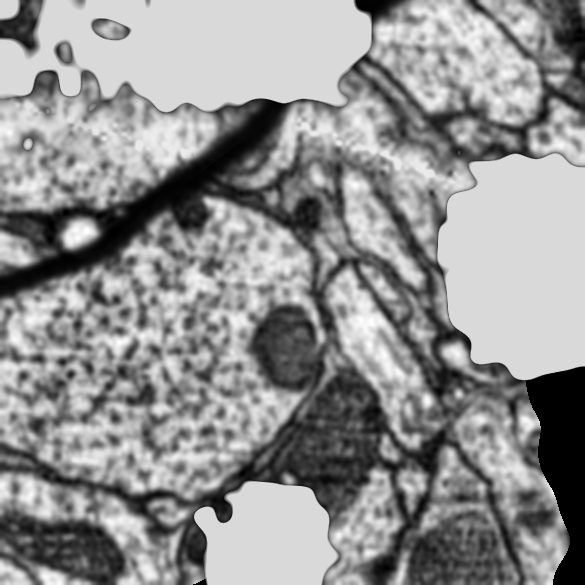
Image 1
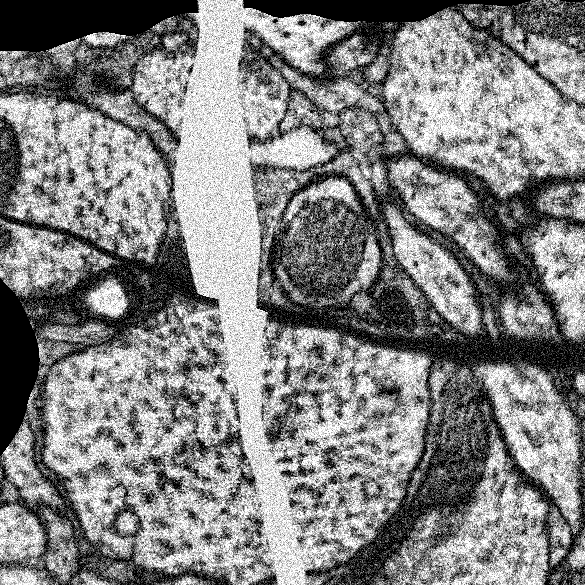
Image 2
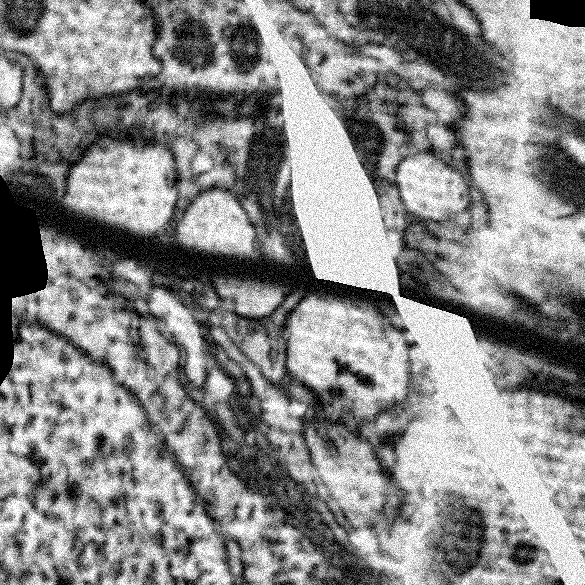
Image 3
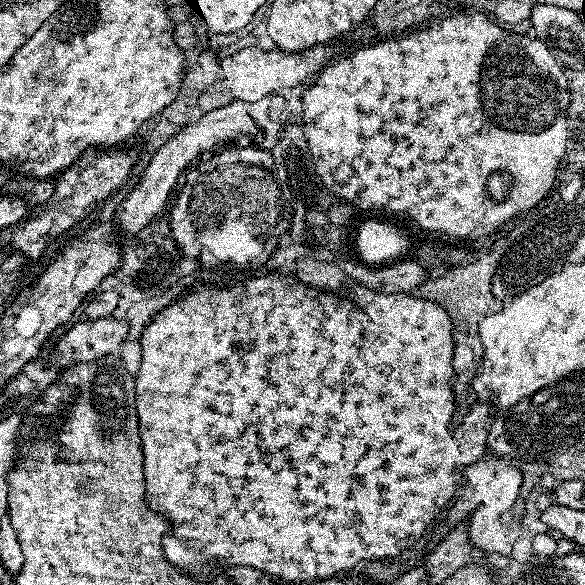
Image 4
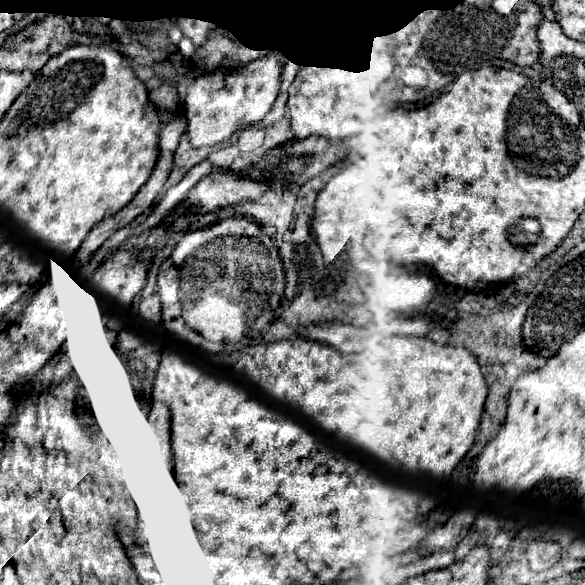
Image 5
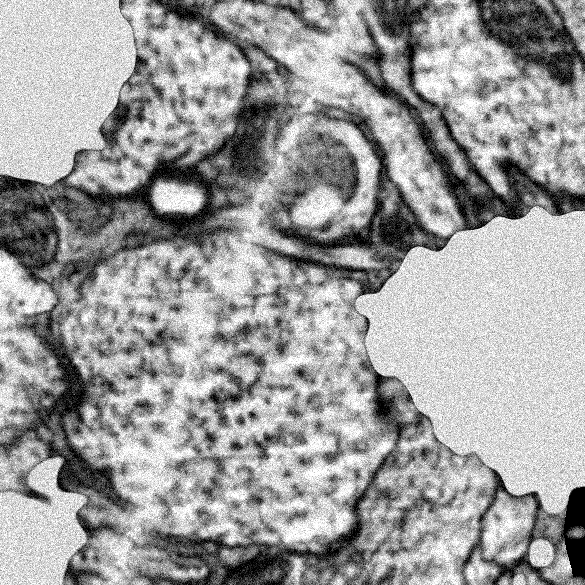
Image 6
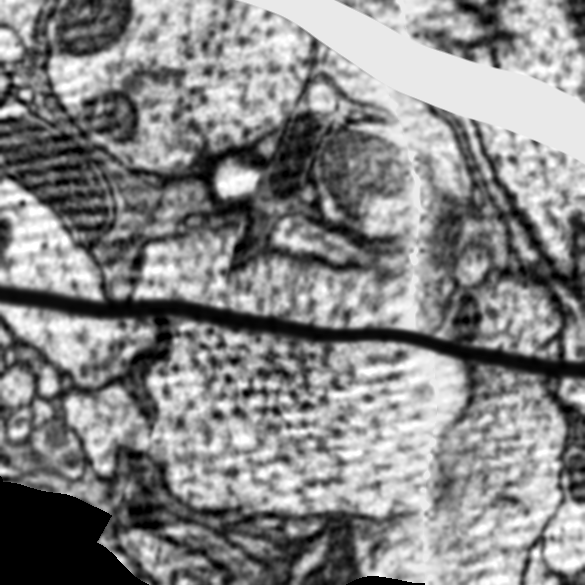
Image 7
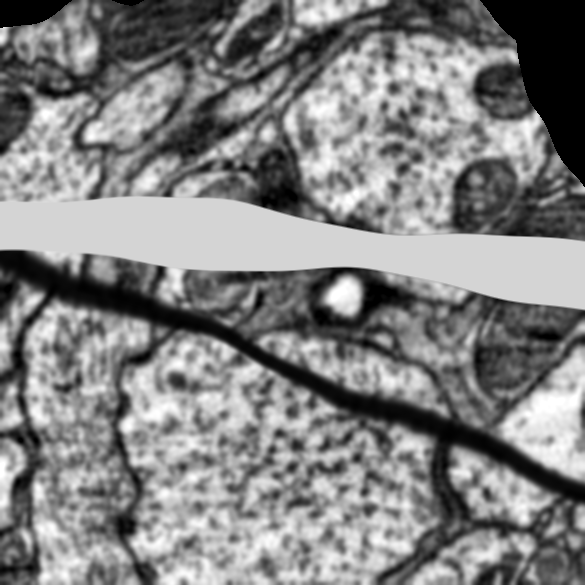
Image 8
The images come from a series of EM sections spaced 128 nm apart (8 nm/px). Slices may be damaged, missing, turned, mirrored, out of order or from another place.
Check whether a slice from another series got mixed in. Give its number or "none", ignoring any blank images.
3

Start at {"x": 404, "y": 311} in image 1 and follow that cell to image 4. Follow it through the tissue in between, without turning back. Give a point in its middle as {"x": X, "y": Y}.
{"x": 103, "y": 305}

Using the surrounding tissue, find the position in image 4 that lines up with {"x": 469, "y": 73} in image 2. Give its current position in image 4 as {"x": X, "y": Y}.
{"x": 105, "y": 43}

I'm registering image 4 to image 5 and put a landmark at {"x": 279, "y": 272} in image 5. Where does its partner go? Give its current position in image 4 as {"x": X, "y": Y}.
{"x": 279, "y": 203}

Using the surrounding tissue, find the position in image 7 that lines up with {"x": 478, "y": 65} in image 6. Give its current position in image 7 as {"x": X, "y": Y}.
{"x": 551, "y": 40}

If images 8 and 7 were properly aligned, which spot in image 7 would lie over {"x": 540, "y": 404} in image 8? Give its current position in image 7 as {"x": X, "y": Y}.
{"x": 63, "y": 255}

